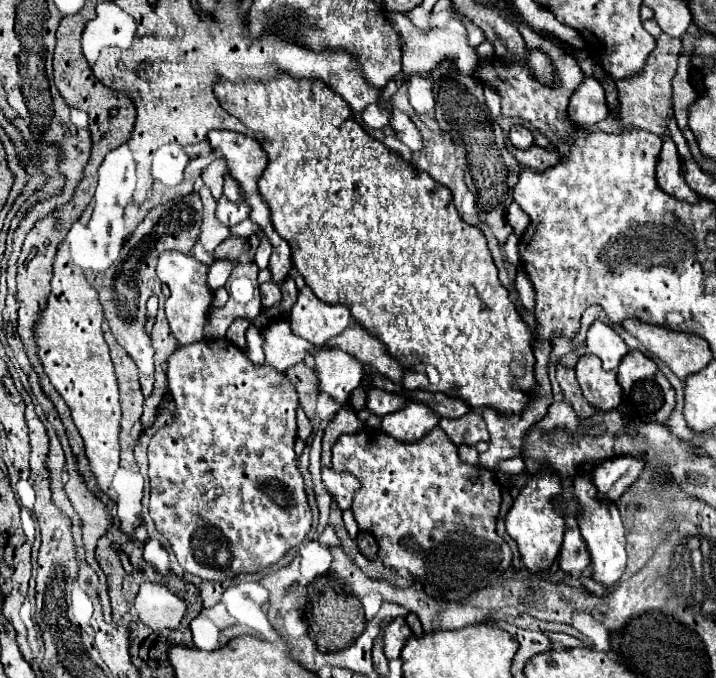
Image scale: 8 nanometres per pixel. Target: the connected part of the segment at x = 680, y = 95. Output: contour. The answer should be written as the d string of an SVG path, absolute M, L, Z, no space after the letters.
M678 60L678 72L672 80L674 88L674 118L678 128L684 132L688 128L688 110L696 102L696 92L690 84L690 66L688 60Z

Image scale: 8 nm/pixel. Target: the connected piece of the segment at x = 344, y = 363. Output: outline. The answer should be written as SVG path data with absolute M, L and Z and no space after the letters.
M338 348L318 350L314 354L314 360L318 390L344 404L352 390L358 388L364 378L364 368L360 368L360 362L352 360L352 356L340 352Z

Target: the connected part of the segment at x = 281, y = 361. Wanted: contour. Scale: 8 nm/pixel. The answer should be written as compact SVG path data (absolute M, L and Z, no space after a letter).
M286 318L270 322L266 328L260 330L260 336L264 342L262 348L266 354L266 362L278 372L286 372L286 368L302 362L306 352L312 348L306 340L292 336Z

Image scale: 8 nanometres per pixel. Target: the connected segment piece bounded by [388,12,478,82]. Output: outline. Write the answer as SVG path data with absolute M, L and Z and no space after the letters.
M388 12L388 18L402 38L402 74L404 74L406 82L410 82L410 78L414 74L428 74L444 58L444 54L450 54L450 58L456 62L456 68L462 70L464 74L476 72L476 66L478 66L476 52L468 44L468 32L460 20L452 18L444 30L432 30L428 34L422 34L422 32L416 32L416 28L412 26L412 22L406 14Z

